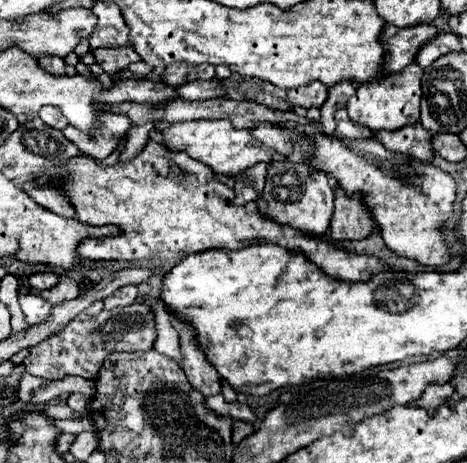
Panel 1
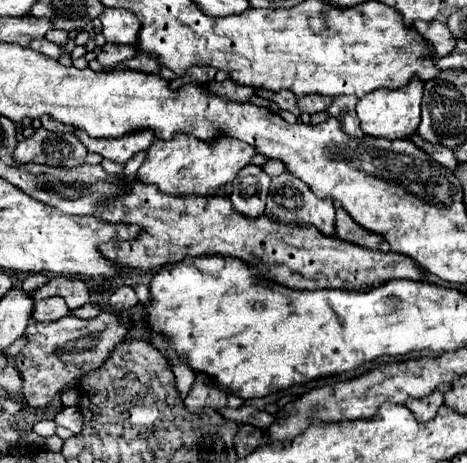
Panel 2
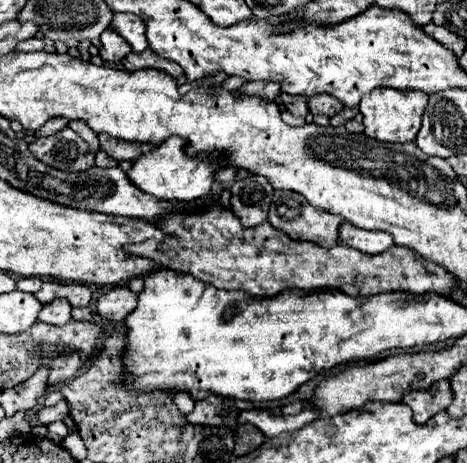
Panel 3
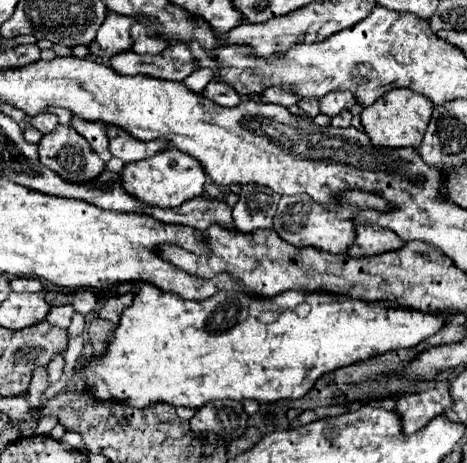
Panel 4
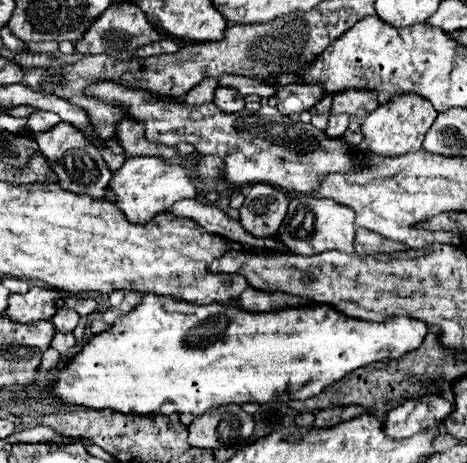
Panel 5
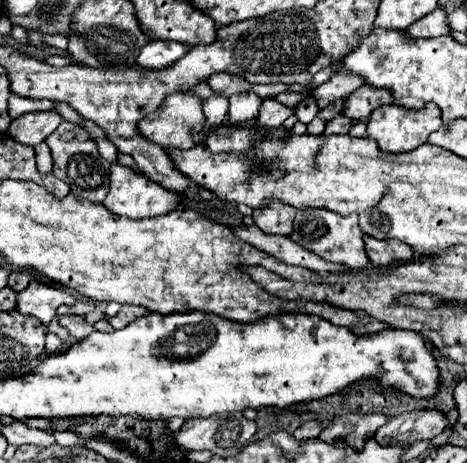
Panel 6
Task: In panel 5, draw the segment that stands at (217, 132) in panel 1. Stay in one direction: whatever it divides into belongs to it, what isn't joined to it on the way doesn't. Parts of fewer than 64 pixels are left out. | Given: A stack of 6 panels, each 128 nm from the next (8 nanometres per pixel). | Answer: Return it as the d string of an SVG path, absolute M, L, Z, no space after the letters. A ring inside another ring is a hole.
M126 158L124 164L112 172L110 188L114 192L114 204L124 212L132 224L146 224L160 212L168 212L174 202L196 196L196 186L184 166L170 164L160 158Z

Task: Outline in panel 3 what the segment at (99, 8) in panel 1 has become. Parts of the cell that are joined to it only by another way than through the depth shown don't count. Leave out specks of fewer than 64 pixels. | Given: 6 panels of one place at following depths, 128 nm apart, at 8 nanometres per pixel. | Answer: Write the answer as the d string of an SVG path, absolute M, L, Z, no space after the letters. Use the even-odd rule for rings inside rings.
M114 14L110 28L114 28L120 36L124 36L134 52L144 52L148 48L148 40L144 36L144 22L138 16Z

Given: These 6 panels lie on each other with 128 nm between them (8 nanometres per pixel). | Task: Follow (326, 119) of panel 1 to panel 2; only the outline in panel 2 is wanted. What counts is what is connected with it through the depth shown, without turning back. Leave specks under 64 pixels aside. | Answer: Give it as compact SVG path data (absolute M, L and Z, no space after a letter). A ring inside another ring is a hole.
M340 96L340 98L334 98L334 102L332 102L330 108L328 108L328 114L334 116L334 118L340 118L344 112L354 110L354 108L356 108L356 102L358 102L358 98L354 98L354 96Z

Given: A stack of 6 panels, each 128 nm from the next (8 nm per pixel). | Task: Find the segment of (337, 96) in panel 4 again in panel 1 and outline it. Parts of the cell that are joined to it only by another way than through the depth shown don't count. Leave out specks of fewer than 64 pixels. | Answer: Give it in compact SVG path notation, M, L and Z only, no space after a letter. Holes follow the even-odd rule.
M316 82L316 84L308 84L304 88L294 88L288 90L288 102L294 106L302 106L302 108L320 108L328 98L328 88L324 88L324 84Z

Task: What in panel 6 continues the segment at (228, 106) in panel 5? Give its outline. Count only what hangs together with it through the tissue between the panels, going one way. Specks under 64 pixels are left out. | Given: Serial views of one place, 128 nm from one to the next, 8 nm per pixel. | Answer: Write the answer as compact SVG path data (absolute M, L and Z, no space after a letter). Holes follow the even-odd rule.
M240 92L230 96L230 112L228 112L228 122L242 124L258 118L258 112L262 108L262 98L254 92Z

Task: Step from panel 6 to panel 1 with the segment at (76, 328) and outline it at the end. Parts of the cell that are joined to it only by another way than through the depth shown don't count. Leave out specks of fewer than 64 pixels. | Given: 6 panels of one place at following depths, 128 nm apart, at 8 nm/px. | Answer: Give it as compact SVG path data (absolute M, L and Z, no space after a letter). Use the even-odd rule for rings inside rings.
M38 294L20 296L20 306L22 306L22 312L24 312L28 324L40 324L40 322L44 322L52 314L52 308L54 308L48 300L44 300Z

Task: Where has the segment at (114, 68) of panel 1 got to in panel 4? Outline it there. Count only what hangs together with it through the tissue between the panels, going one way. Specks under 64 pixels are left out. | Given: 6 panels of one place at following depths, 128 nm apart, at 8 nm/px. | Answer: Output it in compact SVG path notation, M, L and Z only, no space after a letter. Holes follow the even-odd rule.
M108 12L108 20L100 26L100 32L96 32L96 40L88 46L88 54L94 58L108 60L118 52L132 48L130 38L130 26L136 24L136 18L130 16L116 16L116 12Z

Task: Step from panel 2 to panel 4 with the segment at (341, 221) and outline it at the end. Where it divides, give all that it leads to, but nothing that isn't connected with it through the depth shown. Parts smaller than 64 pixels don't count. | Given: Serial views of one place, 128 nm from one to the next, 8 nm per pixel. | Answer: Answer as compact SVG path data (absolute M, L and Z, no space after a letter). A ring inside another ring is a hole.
M364 224L356 226L356 240L352 248L348 250L350 256L374 256L380 252L398 250L404 246L404 240L400 240L392 230L382 228L378 224Z

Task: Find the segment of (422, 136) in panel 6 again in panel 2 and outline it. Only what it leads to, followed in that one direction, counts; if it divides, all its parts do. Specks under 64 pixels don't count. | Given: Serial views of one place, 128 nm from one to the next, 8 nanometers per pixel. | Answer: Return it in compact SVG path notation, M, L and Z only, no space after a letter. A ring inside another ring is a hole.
M410 80L410 84L396 88L396 90L374 90L368 96L360 98L356 104L356 114L360 118L360 128L368 136L386 138L386 140L398 140L398 138L410 138L416 134L416 128L420 124L420 102L422 102L424 84L420 80Z

